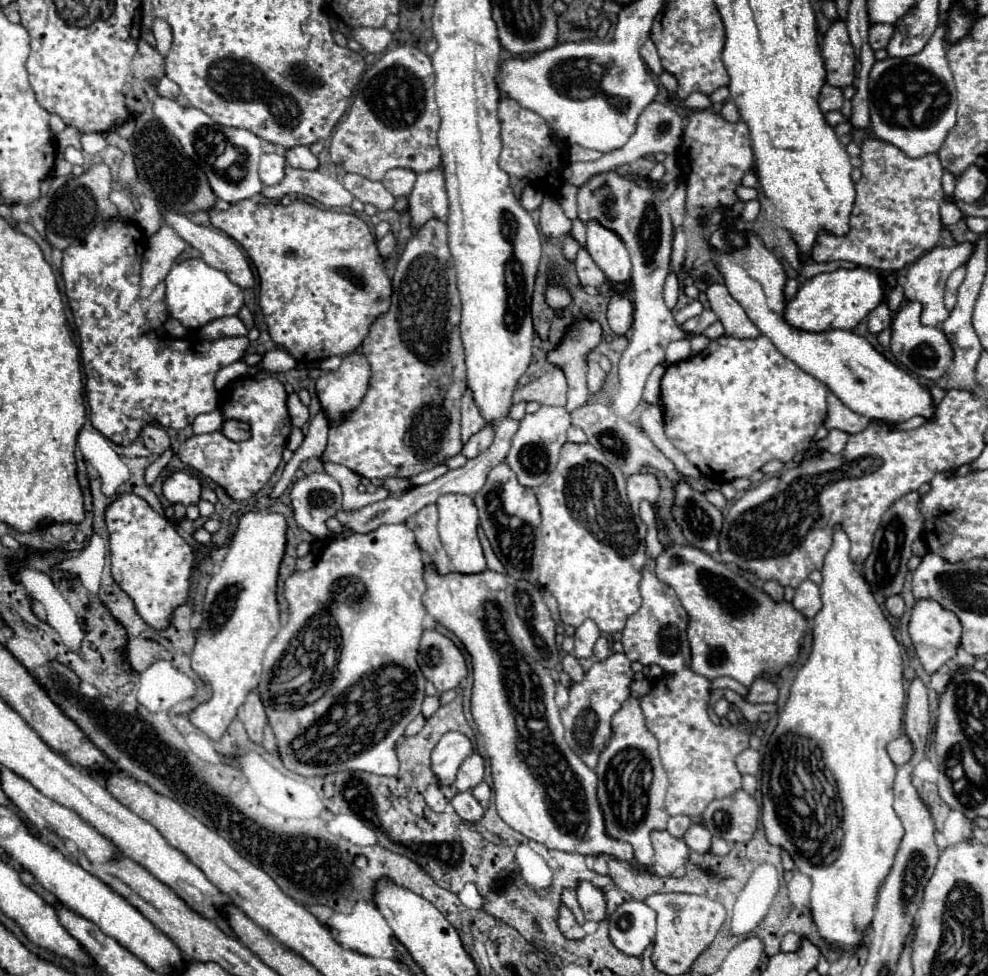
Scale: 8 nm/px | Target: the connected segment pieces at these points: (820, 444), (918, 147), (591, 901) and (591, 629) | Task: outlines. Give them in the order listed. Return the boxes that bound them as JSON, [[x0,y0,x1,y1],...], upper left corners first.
[[809,431,847,455],[869,13,957,157],[577,881,607,921],[573,619,601,659]]

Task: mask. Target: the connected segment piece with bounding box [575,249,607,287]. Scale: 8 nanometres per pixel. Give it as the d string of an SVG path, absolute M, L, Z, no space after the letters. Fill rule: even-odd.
M581 249L581 251L577 253L575 263L577 263L577 275L579 275L579 279L581 279L583 285L601 287L601 285L607 281L605 273L593 263L593 259L589 257L589 253L587 253L585 249Z

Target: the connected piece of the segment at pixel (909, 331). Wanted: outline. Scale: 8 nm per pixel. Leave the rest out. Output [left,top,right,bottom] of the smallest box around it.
[891,301,953,379]

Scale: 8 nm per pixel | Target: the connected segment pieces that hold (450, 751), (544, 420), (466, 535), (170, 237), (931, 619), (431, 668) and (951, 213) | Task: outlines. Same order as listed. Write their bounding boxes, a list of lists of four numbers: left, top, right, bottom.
[[431,731,471,785],[507,405,569,487],[437,495,487,575],[141,225,187,297],[909,601,961,673],[419,631,467,689],[941,201,963,225]]

